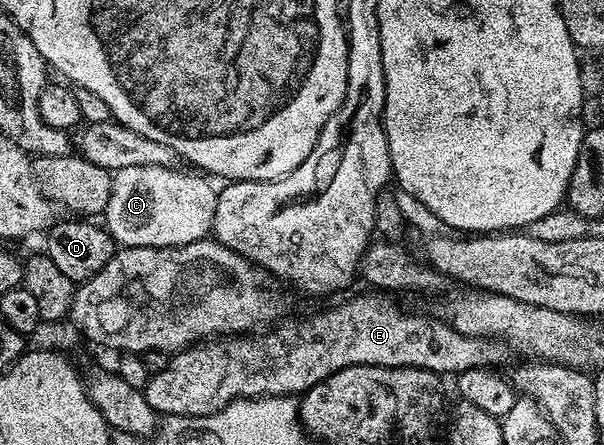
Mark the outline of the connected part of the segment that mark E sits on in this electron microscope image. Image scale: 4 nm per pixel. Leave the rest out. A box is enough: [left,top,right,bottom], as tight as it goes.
[144,293,508,416]

